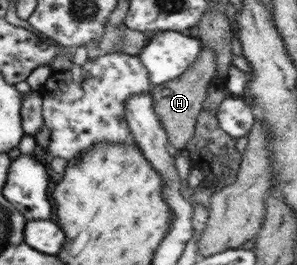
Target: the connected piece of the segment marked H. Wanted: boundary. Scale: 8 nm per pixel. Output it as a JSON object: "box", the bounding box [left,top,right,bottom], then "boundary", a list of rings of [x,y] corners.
{"box":[151,50,217,151],"boundary":[[[201,50],[195,64],[191,64],[183,75],[170,82],[154,85],[151,90],[153,97],[153,110],[160,118],[161,124],[166,130],[168,140],[173,146],[181,151],[190,138],[195,134],[196,122],[203,109],[203,102],[206,100],[207,88],[217,73],[215,66],[215,54],[211,50]]]}

